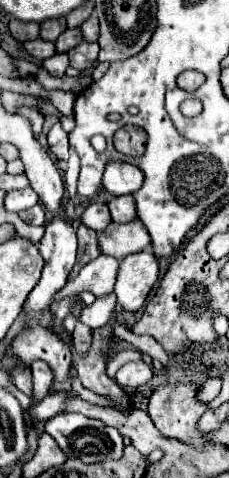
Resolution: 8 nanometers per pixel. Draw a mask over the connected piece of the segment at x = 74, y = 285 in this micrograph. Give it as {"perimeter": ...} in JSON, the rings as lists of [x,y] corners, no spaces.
{"perimeter":[[[100,255],[94,261],[90,261],[88,265],[84,265],[80,269],[80,273],[76,275],[76,279],[66,283],[66,289],[56,293],[54,301],[66,299],[72,293],[82,293],[82,291],[90,291],[96,297],[106,297],[114,291],[116,273],[118,273],[118,261],[114,257]]]}

